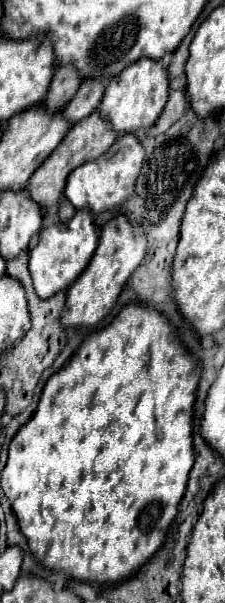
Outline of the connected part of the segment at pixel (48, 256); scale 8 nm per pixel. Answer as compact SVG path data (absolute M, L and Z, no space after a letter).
M78 210L70 222L58 222L42 228L36 244L30 248L30 274L40 298L50 298L60 290L68 290L70 284L84 272L94 250L98 246L98 230L92 222L90 210Z

